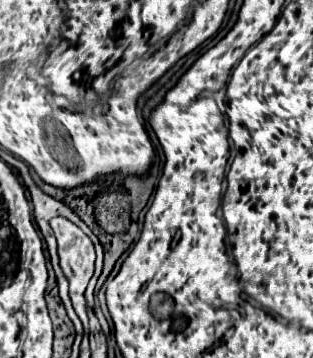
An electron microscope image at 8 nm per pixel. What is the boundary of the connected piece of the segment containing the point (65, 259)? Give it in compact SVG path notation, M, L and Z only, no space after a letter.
M53 218L51 228L57 238L57 252L59 252L59 266L69 280L69 296L77 316L83 324L89 324L87 316L87 302L85 302L85 288L93 276L95 264L95 248L91 238L67 218Z

